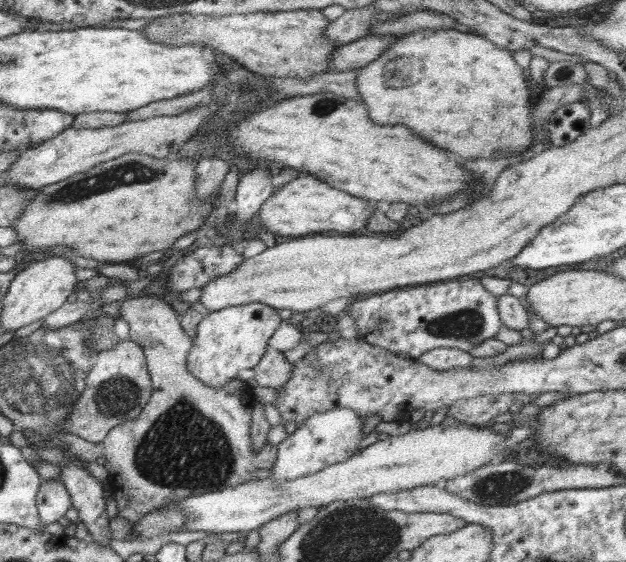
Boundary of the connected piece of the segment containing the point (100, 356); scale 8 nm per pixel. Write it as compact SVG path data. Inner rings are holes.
M131 338L119 339L114 348L95 354L85 389L59 427L61 432L76 434L88 442L101 443L114 426L136 418L152 393L152 381L142 347Z

